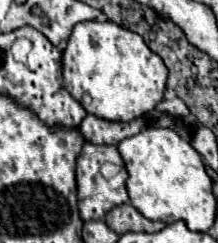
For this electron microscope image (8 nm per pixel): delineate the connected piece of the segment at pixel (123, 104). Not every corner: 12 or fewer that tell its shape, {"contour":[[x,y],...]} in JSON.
{"contour":[[80,22],[64,86],[88,114],[130,122],[168,70],[142,36]]}

